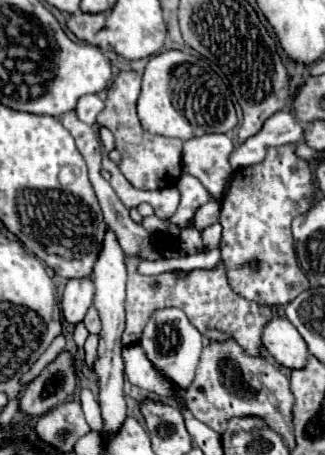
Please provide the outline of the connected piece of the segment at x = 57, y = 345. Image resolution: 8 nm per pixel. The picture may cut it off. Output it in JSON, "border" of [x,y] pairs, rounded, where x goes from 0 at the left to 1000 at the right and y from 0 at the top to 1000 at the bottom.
{"border":[[[188,734],[172,741],[148,767],[120,785],[117,793],[111,793],[108,800],[92,807],[92,815],[68,824],[68,842],[80,846],[111,831],[126,815],[197,767],[197,760],[200,738]]]}

